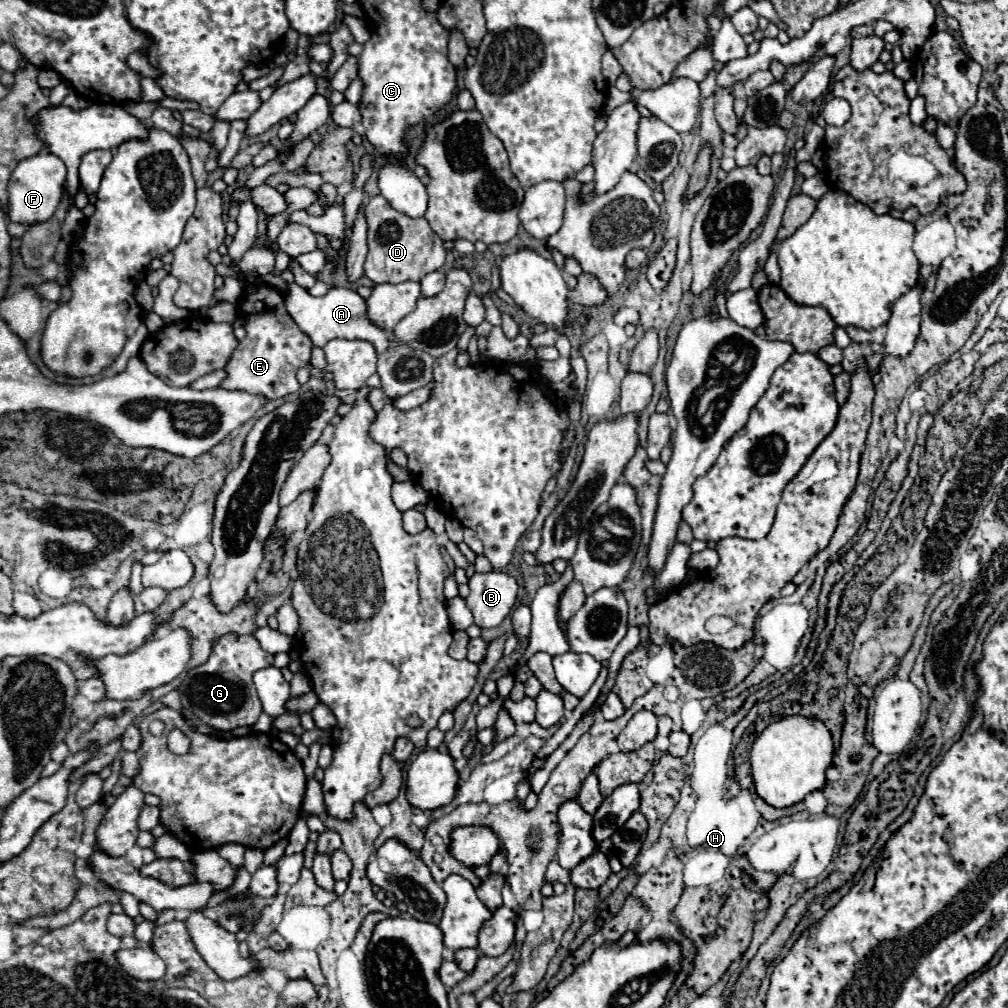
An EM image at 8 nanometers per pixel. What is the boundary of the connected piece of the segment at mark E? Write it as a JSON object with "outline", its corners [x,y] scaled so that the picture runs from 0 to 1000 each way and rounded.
{"outline":[[[246,283],[242,295],[238,297],[238,309],[246,311],[244,313],[244,336],[240,336],[234,344],[234,350],[230,350],[226,362],[222,364],[226,370],[226,376],[218,380],[220,386],[242,386],[246,390],[256,390],[262,392],[266,396],[274,396],[274,394],[284,394],[292,388],[298,386],[298,380],[294,376],[294,368],[308,358],[308,348],[310,348],[310,340],[306,338],[306,334],[302,334],[302,330],[298,330],[296,322],[290,318],[290,314],[286,314],[284,303],[282,303],[284,295],[280,289],[276,289],[274,285],[266,285],[266,283]]]}

